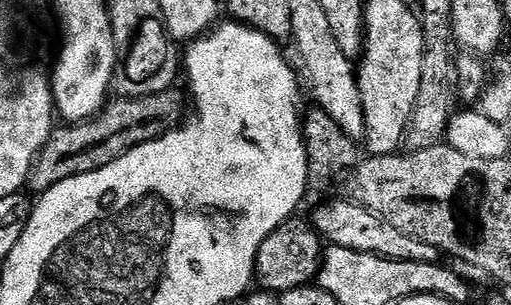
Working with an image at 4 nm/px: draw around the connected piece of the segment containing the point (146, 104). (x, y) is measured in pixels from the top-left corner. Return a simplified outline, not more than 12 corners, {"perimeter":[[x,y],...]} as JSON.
{"perimeter":[[174,88],[58,125],[33,162],[40,196],[187,118]]}

